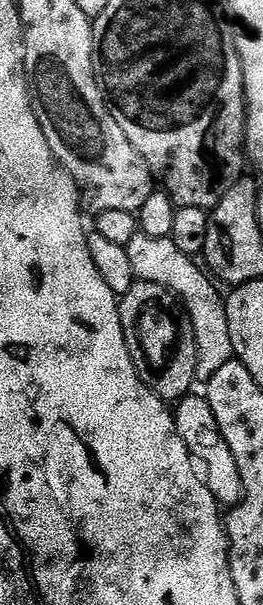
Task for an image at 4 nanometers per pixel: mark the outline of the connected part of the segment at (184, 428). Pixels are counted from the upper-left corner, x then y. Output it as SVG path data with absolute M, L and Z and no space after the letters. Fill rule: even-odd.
M189 395L180 399L173 414L175 427L184 446L188 449L188 453L193 457L197 473L204 478L207 490L214 495L214 499L223 508L229 509L240 501L241 477L238 475L237 465L234 463L233 456L230 455L229 448L226 447L217 431L212 409L209 408L208 402L203 396L196 396Z

